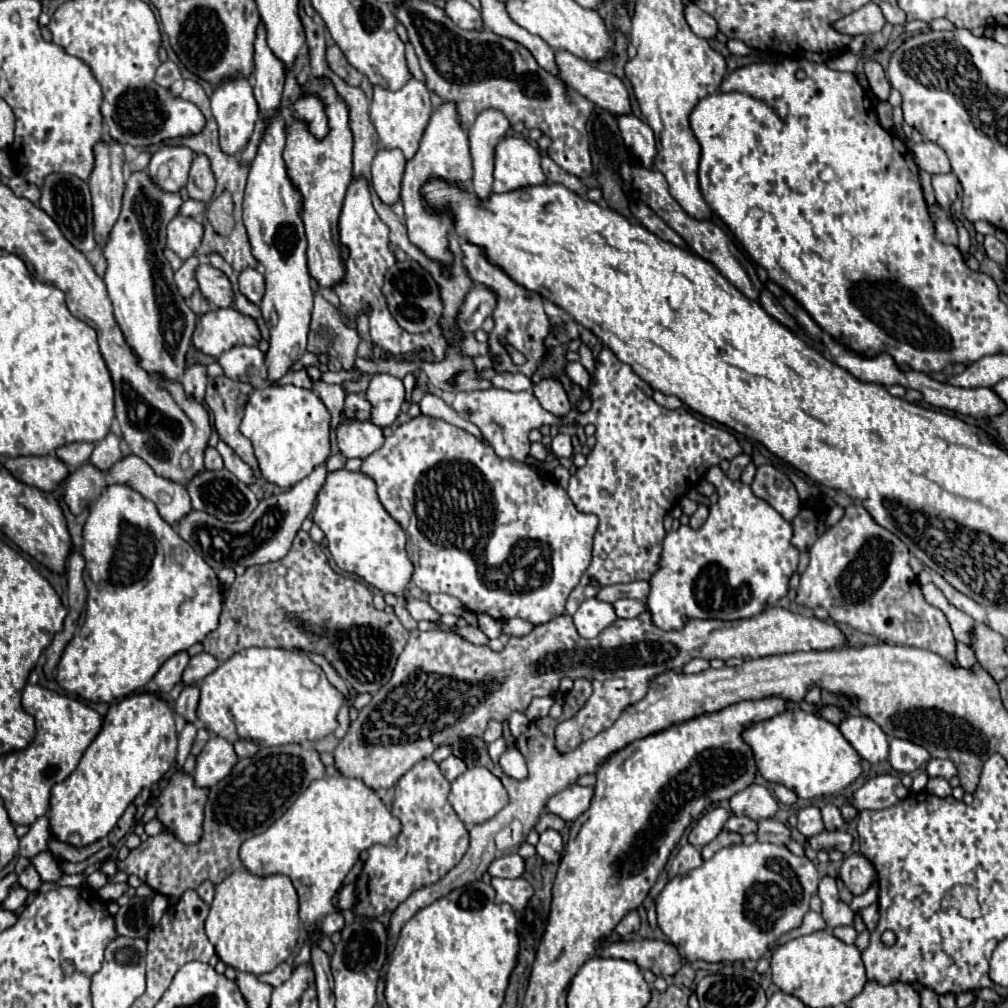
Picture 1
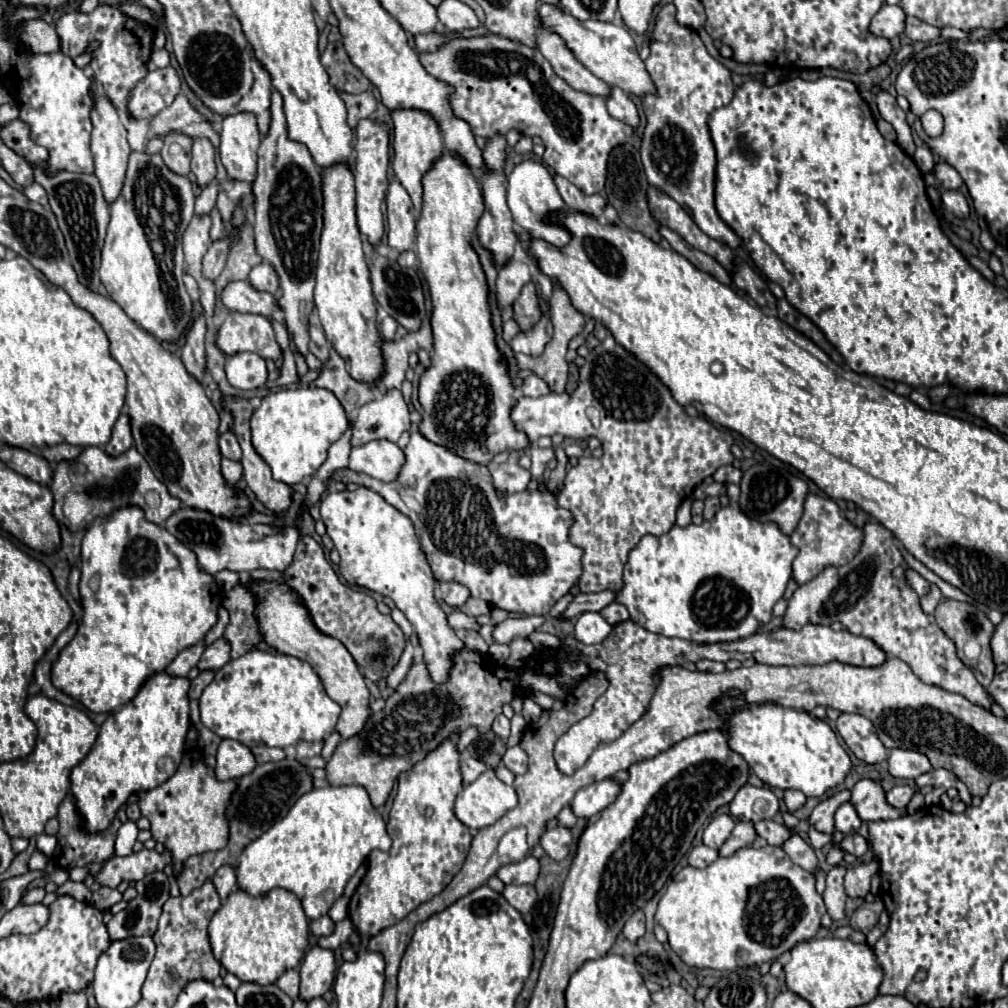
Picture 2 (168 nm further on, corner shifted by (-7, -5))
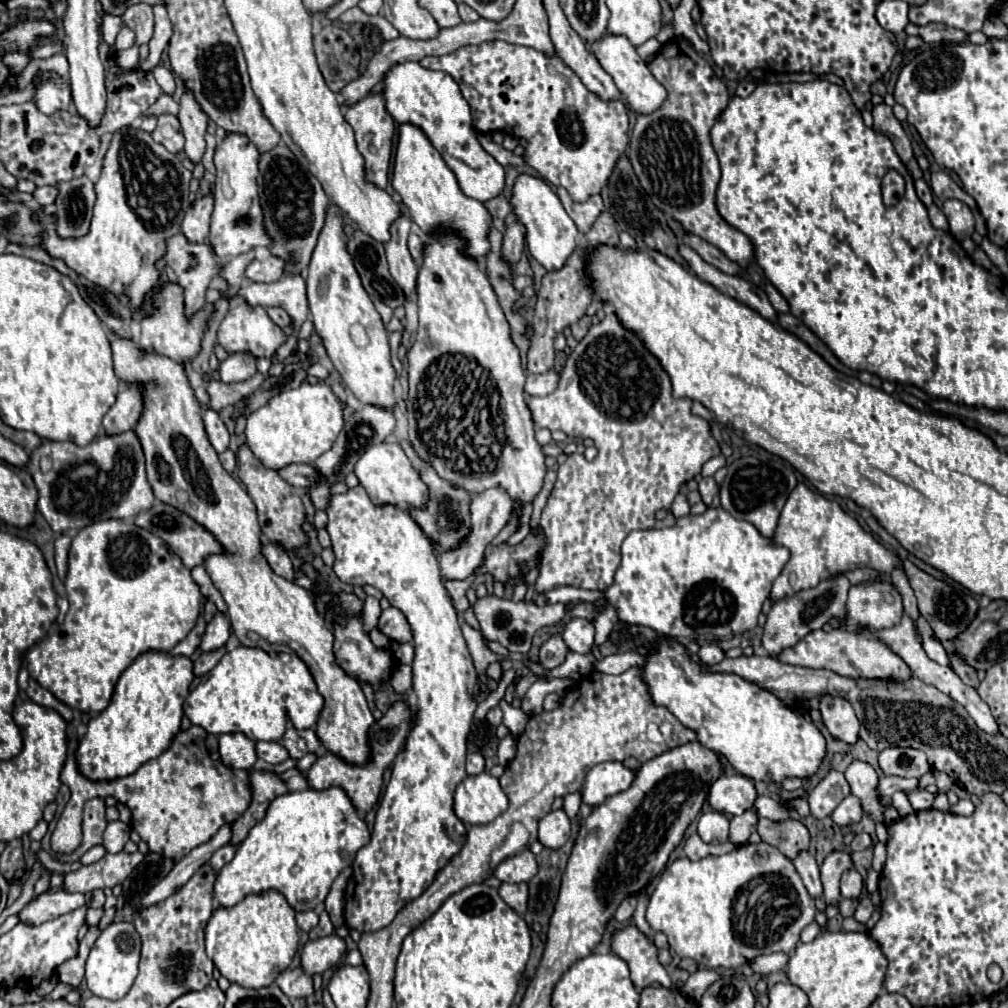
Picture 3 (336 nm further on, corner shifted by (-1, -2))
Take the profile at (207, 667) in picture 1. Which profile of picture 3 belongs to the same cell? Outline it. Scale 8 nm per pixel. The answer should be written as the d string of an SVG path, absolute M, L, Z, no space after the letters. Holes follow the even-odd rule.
M216 612L216 616L208 622L206 626L206 632L202 634L202 644L200 648L204 652L210 652L210 650L216 650L220 646L224 646L230 638L230 622L226 618L226 614L222 612Z

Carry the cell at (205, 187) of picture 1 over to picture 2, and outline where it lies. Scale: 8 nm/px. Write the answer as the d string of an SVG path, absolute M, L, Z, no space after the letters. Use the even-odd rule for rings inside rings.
M196 139L192 145L192 173L202 189L216 179L214 147L208 139Z

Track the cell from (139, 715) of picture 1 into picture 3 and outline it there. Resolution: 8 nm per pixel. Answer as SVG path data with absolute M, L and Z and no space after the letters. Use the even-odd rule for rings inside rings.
M148 650L140 654L118 678L110 704L88 722L88 730L78 746L76 760L80 772L90 780L114 780L128 774L134 774L144 762L158 758L172 742L180 730L182 704L188 696L188 688L194 680L194 664L188 656L170 656L170 652Z

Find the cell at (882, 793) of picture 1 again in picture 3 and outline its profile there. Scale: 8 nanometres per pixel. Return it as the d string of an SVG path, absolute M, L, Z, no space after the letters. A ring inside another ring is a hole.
M920 790L920 792L908 794L908 800L910 800L912 808L914 808L916 812L920 812L920 810L930 810L930 806L932 806L932 802L934 802L936 796L938 796L938 792L936 792L936 794L930 794L930 792L926 792L926 790Z

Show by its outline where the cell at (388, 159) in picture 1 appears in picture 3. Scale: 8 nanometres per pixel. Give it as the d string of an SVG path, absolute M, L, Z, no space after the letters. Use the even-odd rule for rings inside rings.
M398 218L392 228L390 228L390 242L386 242L386 256L388 256L388 264L390 264L390 274L394 278L394 282L402 288L406 302L412 298L412 294L416 292L416 276L418 276L418 266L414 264L408 248L406 248L406 238L410 234L410 220Z

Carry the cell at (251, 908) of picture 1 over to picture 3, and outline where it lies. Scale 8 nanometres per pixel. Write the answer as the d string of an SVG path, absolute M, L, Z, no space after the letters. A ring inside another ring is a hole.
M268 890L264 894L250 894L242 902L238 902L232 908L216 908L208 920L206 926L206 952L208 958L214 962L214 966L220 970L220 974L230 980L240 984L242 988L266 988L270 986L280 972L284 972L296 950L298 950L298 926L294 920L294 910L286 902L286 898L276 892Z

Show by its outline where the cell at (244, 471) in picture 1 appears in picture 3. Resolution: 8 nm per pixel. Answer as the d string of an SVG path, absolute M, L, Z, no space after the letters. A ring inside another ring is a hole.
M206 408L204 414L202 414L202 420L204 420L204 428L206 428L206 434L208 434L208 440L210 444L214 446L214 450L220 454L228 448L228 442L230 442L230 434L224 426L224 422L220 420L218 412L214 412L212 408Z

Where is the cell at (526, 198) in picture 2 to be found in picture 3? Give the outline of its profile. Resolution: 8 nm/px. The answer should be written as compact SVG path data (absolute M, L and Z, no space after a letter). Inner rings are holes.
M522 174L514 184L514 214L526 226L526 246L534 260L538 260L546 270L558 270L566 264L568 256L576 250L578 230L572 218L566 214L560 198L552 192L552 188L534 176Z

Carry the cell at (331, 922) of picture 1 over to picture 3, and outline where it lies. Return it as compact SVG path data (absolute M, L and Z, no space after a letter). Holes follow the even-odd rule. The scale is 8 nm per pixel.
M308 910L308 912L298 912L296 914L296 924L300 930L304 932L310 932L316 924L318 924L318 914L314 910Z

